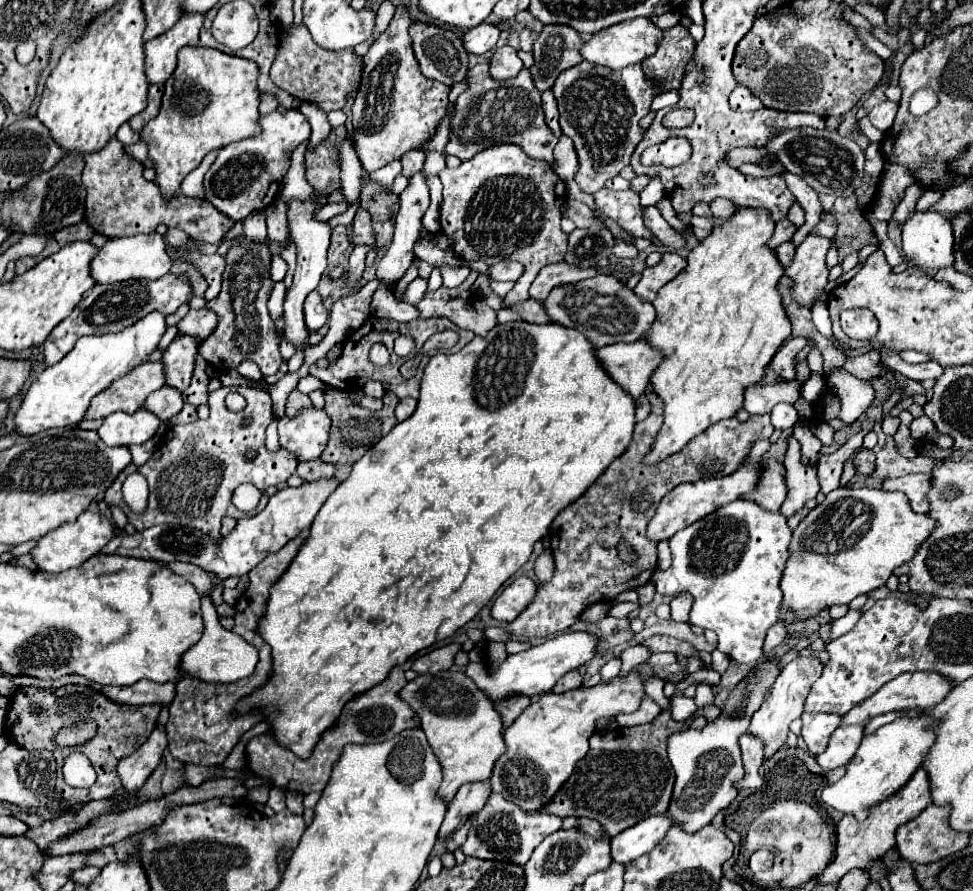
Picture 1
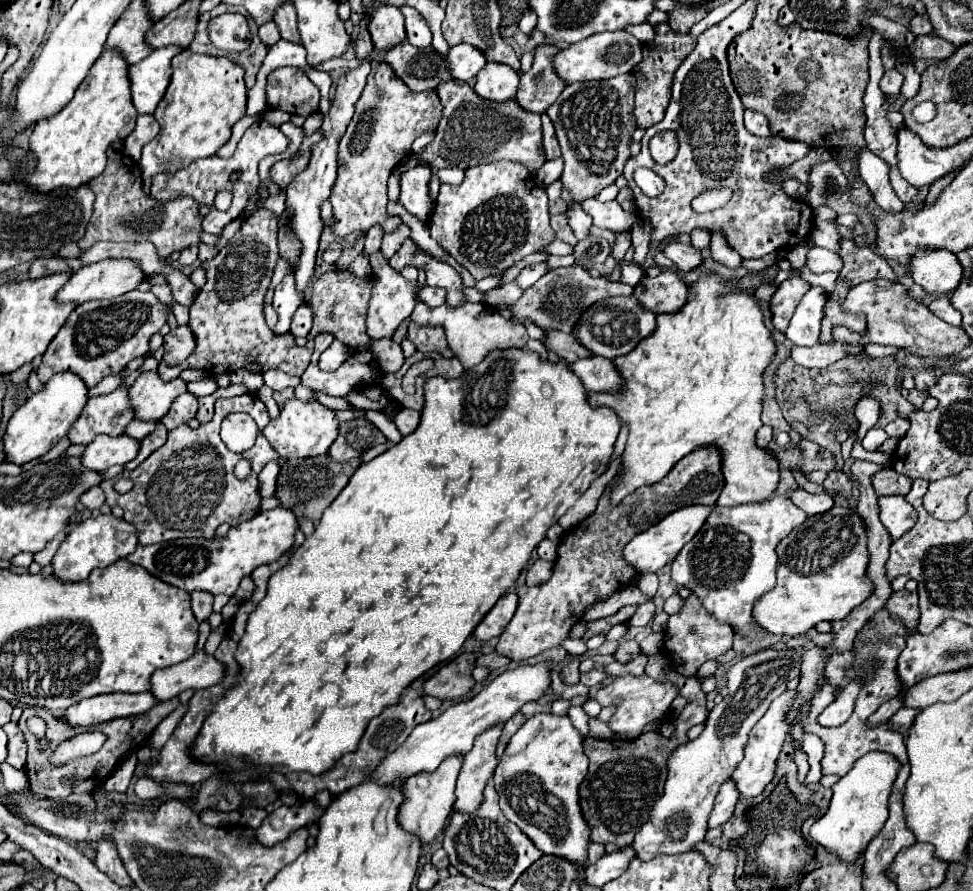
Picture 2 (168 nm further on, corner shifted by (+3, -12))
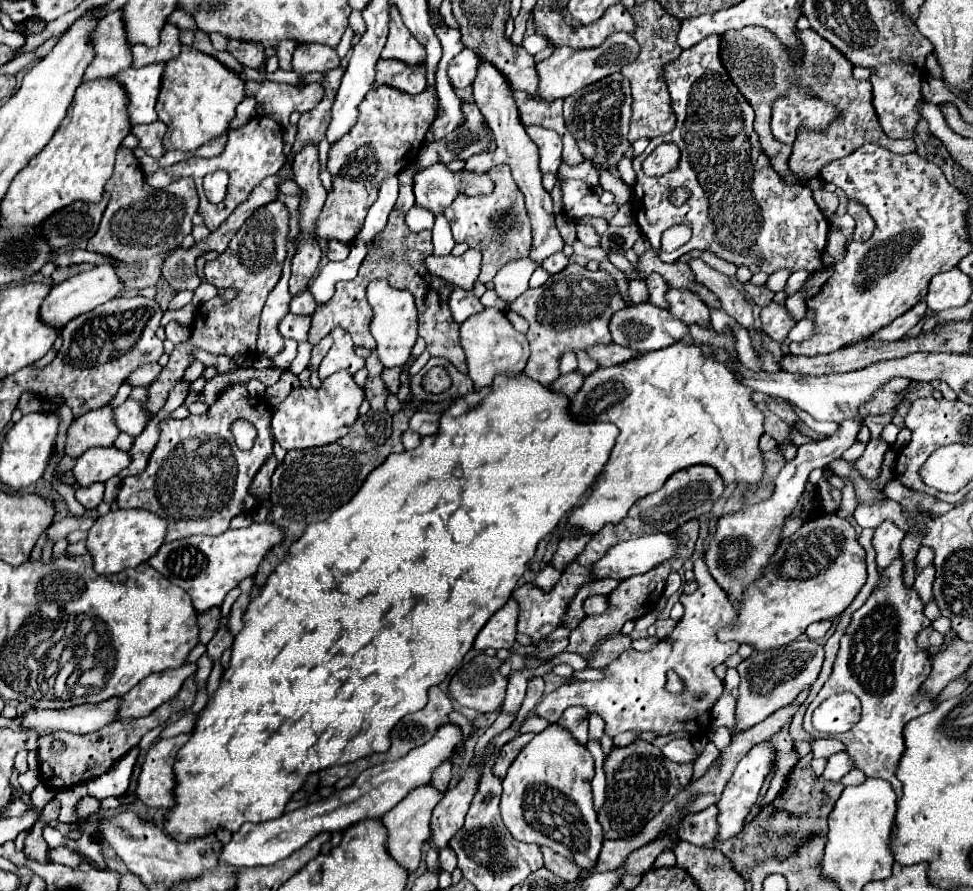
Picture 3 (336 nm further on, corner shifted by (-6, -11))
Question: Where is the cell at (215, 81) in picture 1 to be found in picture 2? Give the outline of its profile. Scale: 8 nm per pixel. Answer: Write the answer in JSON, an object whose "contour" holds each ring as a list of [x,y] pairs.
{"contour":[[[188,50],[180,52],[172,60],[172,76],[166,88],[164,98],[160,100],[154,118],[160,124],[158,136],[148,142],[142,150],[140,168],[142,174],[160,174],[160,172],[174,172],[188,166],[192,160],[202,156],[212,156],[224,146],[232,136],[232,126],[246,114],[246,86],[244,86],[244,70],[230,62],[228,58],[214,58],[208,54],[194,54]]]}

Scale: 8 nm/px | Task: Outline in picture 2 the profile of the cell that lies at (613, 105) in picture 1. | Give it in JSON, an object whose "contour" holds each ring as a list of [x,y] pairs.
{"contour":[[[632,74],[600,82],[576,82],[566,86],[560,98],[550,106],[548,116],[556,128],[564,158],[560,180],[572,192],[574,202],[594,198],[622,174],[622,168],[630,158],[630,142],[636,130],[632,114],[634,88],[636,80]]]}

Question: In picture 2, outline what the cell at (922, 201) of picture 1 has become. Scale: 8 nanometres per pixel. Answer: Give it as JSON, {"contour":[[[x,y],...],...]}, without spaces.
{"contour":[[[868,148],[860,150],[860,176],[868,184],[868,188],[874,192],[876,204],[882,206],[882,210],[898,212],[904,208],[900,198],[894,194],[890,180],[888,180],[888,164],[880,160],[876,154],[872,154]]]}

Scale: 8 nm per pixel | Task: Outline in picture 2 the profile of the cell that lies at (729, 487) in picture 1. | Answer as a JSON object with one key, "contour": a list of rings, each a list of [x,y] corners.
{"contour":[[[684,506],[678,512],[668,514],[662,522],[658,522],[656,526],[648,528],[646,532],[634,536],[626,548],[622,550],[622,558],[640,574],[648,574],[648,572],[658,572],[662,566],[666,566],[668,562],[672,562],[676,558],[676,554],[682,550],[682,546],[694,538],[694,534],[702,528],[702,524],[706,522],[708,514],[712,512],[714,506]]]}

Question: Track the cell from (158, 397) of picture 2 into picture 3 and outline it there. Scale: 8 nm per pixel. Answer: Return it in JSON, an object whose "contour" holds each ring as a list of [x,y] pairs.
{"contour":[[[133,387],[129,399],[115,409],[115,421],[119,429],[137,437],[149,423],[149,411],[145,411],[145,403],[149,399],[147,387]]]}

